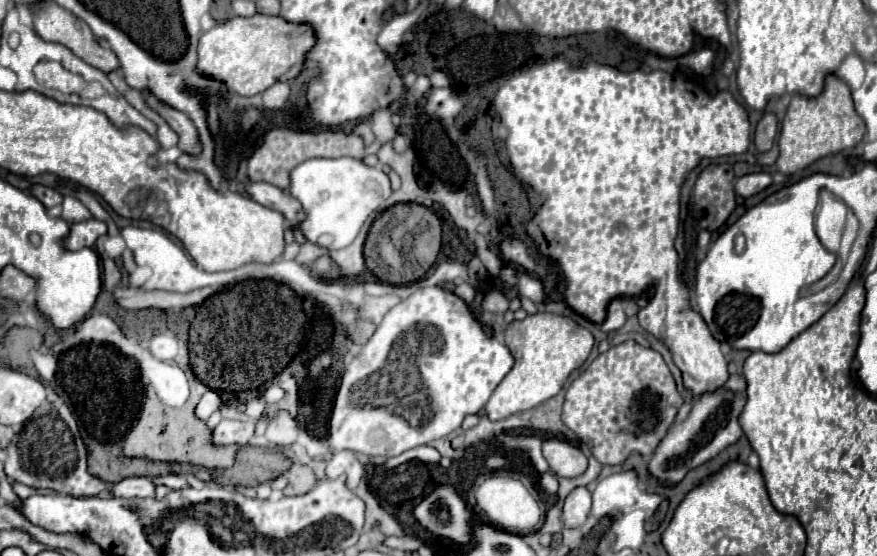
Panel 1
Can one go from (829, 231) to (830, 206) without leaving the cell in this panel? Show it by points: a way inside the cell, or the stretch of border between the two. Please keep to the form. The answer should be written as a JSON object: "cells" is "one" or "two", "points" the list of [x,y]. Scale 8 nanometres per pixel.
{"cells":"one","points":[[829,219]]}

